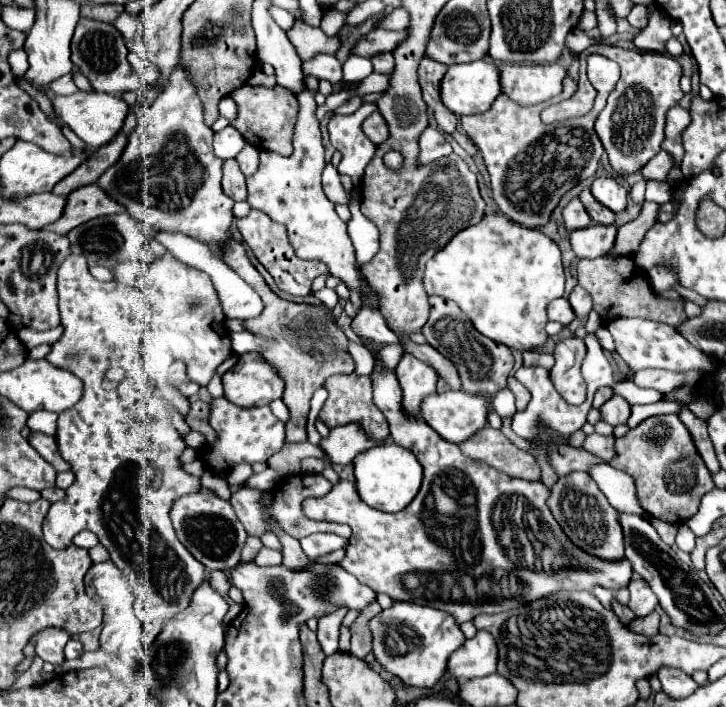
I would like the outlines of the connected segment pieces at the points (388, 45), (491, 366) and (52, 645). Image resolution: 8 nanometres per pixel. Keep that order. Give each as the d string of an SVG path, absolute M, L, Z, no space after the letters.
M376 28L356 42L356 46L352 48L352 54L372 58L374 54L380 54L380 52L392 52L396 48L396 44L404 40L404 36L406 36L404 30L390 32L390 30Z
M438 296L430 298L430 318L422 328L426 342L446 356L460 374L462 388L470 394L496 394L506 386L506 378L514 368L514 358L508 346L498 344L482 336L470 322L470 318L452 302Z
M46 628L38 634L34 634L32 640L36 640L36 638L38 638L36 654L44 662L50 662L54 666L62 666L66 660L64 658L64 646L70 640L70 634L66 630L60 630L60 628Z

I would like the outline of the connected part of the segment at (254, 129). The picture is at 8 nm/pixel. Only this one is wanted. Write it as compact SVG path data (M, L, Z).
M244 84L236 88L230 96L238 104L238 118L234 120L234 128L246 138L248 144L256 146L258 150L272 150L282 156L292 154L292 134L294 134L294 124L296 124L296 114L298 114L298 100L284 90L282 86L274 88L262 88L262 86L250 86Z

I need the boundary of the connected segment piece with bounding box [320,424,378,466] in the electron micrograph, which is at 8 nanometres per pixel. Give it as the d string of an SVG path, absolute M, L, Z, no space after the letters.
M346 424L346 426L336 426L330 430L326 438L320 440L320 448L324 450L326 458L332 464L352 464L356 454L378 446L378 442L368 440L364 430L356 424Z

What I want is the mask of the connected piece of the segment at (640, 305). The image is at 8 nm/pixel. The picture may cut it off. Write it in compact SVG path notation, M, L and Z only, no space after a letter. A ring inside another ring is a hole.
M602 256L596 260L580 260L578 262L578 284L588 290L593 300L593 309L599 314L603 324L620 317L636 317L678 326L686 318L680 302L658 300L656 292L650 288L648 274L636 268L630 256L624 256L624 258Z

